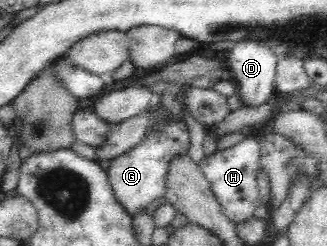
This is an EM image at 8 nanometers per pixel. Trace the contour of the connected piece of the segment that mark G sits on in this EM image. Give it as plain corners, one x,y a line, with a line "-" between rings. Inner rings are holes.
168,118
163,122
156,122
145,135
143,142
111,160
107,169
111,189
116,200
126,208
130,216
145,210
157,199
165,197
166,175
170,161
178,155
187,155
188,149
190,149
190,131
186,123
183,119

